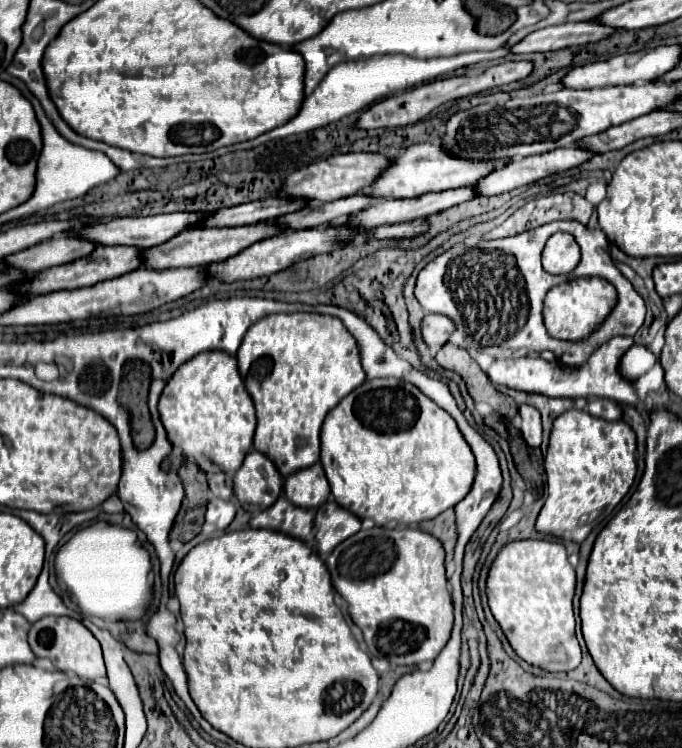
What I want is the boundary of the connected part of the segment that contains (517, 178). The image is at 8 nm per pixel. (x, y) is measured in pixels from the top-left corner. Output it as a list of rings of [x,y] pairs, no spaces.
[[[573,145],[573,147],[553,149],[553,151],[547,151],[547,153],[541,153],[541,155],[529,155],[529,157],[523,157],[523,159],[515,157],[509,165],[505,165],[505,169],[497,169],[497,173],[491,173],[489,177],[477,181],[477,189],[481,189],[481,195],[499,195],[499,193],[523,187],[523,185],[531,185],[531,183],[535,183],[535,181],[539,181],[543,177],[549,177],[549,175],[561,173],[561,171],[579,167],[581,163],[589,161],[595,155],[597,153],[593,153],[591,149],[583,149],[579,145]]]

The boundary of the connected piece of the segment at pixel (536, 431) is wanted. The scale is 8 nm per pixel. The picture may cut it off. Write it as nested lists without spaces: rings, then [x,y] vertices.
[[[519,405],[519,415],[523,419],[521,433],[523,433],[523,439],[527,441],[527,445],[541,447],[543,427],[541,427],[541,415],[537,413],[537,409],[533,409],[531,405]]]

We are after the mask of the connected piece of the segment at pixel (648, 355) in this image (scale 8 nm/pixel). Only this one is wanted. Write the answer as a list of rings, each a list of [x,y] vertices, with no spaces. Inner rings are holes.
[[[633,345],[621,361],[621,373],[627,375],[627,379],[635,381],[639,379],[643,373],[647,373],[653,365],[655,365],[657,357],[647,349],[647,347],[637,347]]]

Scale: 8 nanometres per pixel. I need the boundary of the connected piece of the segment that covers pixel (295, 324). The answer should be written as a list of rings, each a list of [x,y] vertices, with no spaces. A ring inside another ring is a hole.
[[[277,313],[255,323],[237,351],[239,373],[257,409],[255,449],[265,453],[283,477],[319,461],[319,431],[325,415],[367,377],[361,365],[361,353],[355,337],[341,319],[321,313]]]

